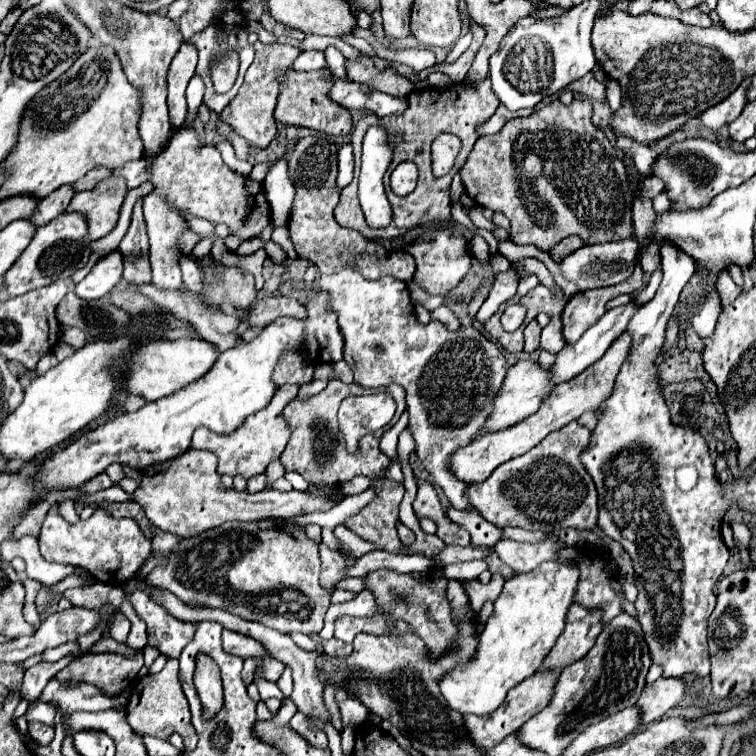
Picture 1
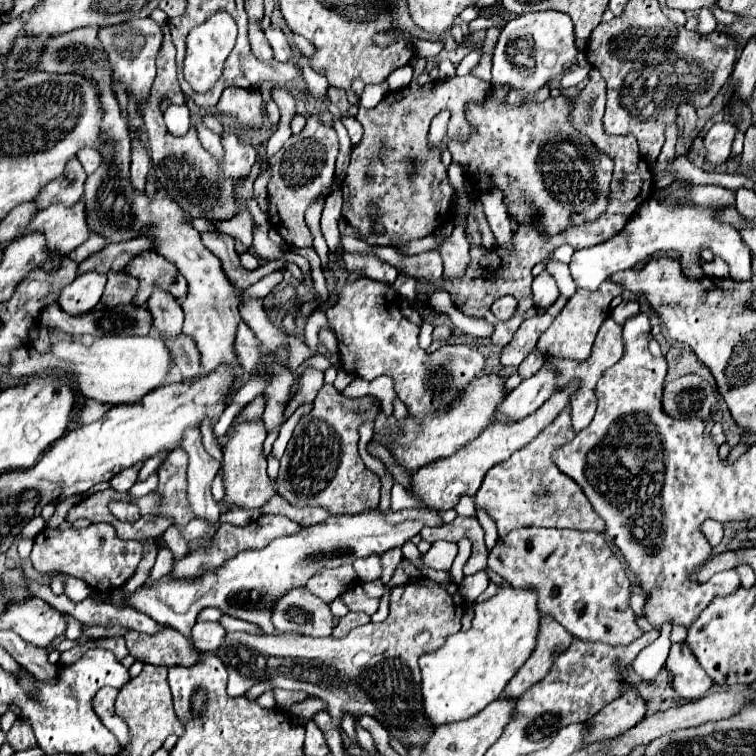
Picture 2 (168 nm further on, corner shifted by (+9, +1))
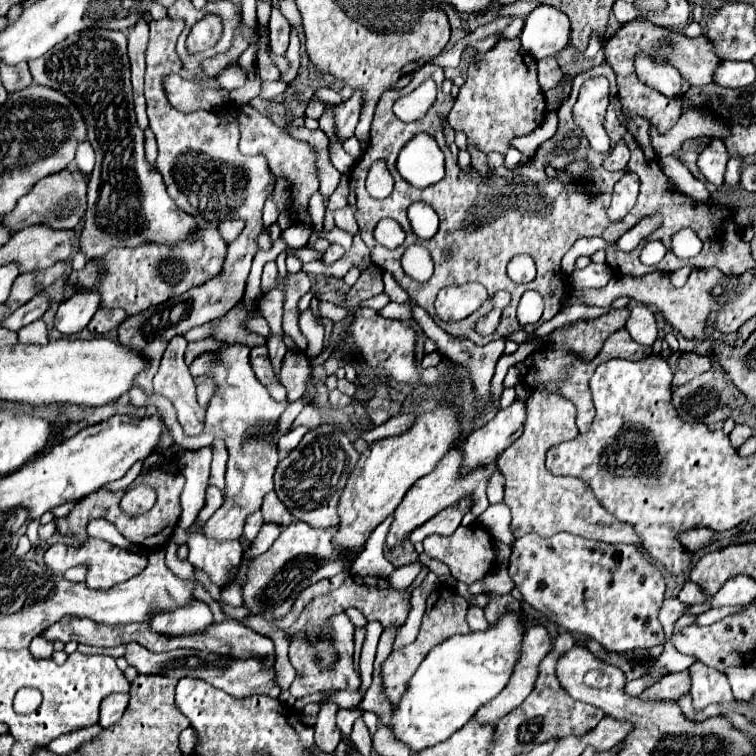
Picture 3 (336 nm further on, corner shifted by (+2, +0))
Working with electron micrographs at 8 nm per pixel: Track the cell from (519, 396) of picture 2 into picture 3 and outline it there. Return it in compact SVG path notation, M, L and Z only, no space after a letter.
M515 400L507 408L499 408L493 420L471 432L463 442L465 472L469 468L483 466L495 460L505 448L509 448L523 432L525 426L525 400Z

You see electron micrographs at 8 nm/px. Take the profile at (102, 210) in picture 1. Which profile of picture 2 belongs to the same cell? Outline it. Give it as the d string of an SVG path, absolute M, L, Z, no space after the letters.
M82 201L70 209L50 205L48 209L38 211L22 235L30 233L42 233L46 237L46 251L50 257L68 255L90 237Z

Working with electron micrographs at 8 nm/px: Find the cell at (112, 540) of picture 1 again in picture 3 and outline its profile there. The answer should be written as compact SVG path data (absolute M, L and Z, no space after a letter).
M87 538L85 544L81 544L81 546L53 544L45 552L45 566L53 574L61 576L63 572L67 572L73 566L87 566L87 580L85 582L89 584L89 588L99 588L99 590L105 590L105 588L111 588L115 584L129 580L131 576L142 572L147 564L147 556L144 553L133 554L129 550L121 550L121 548L117 548L105 540L99 540L99 538Z

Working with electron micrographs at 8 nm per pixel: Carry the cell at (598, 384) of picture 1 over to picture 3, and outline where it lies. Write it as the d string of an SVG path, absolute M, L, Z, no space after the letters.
M459 446L459 448L449 450L445 454L445 458L441 460L441 464L437 464L437 468L429 476L423 476L421 480L417 480L417 484L413 484L413 488L405 494L405 498L397 506L395 522L391 524L391 530L389 530L385 540L385 548L388 551L386 557L391 564L395 564L399 568L399 566L405 566L405 564L419 562L419 554L415 552L413 544L407 542L407 534L411 530L415 530L417 526L421 526L423 522L427 522L429 518L433 518L435 514L439 514L443 508L457 504L457 500L463 500L463 496L469 496L469 500L473 500L471 514L475 514L475 516L479 516L490 505L487 502L485 490L487 490L489 474L493 474L497 470L497 462L485 464L485 466L475 468L475 470L469 470L467 474L459 472L461 466L463 466L463 448Z

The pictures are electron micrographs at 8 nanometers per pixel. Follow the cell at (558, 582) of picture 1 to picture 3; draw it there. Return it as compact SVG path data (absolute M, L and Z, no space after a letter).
M505 612L485 632L457 634L437 644L419 664L417 672L409 680L409 688L393 710L391 726L397 740L405 742L411 750L423 750L447 740L459 728L463 728L473 714L493 700L509 682L513 664L521 654L521 640L525 636L523 612Z

